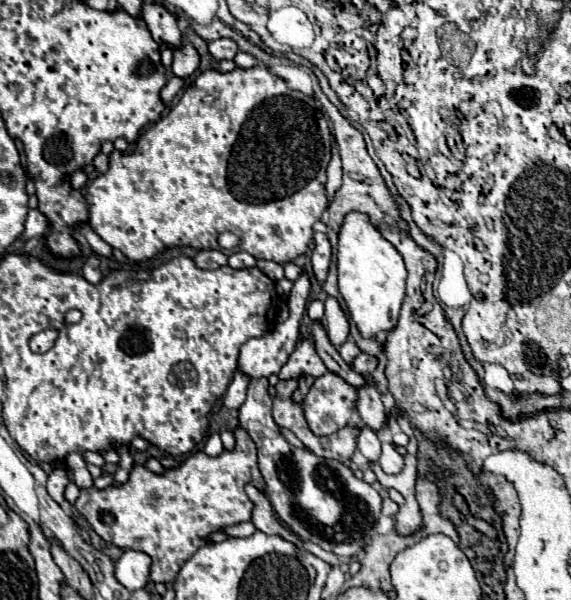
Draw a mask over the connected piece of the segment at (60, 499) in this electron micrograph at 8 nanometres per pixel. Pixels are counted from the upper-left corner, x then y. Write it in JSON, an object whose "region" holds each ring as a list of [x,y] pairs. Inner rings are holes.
{"region":[[[54,467],[52,469],[52,473],[48,475],[48,493],[50,493],[50,497],[58,503],[58,505],[64,505],[64,487],[68,485],[68,471],[66,471],[66,467]]]}

